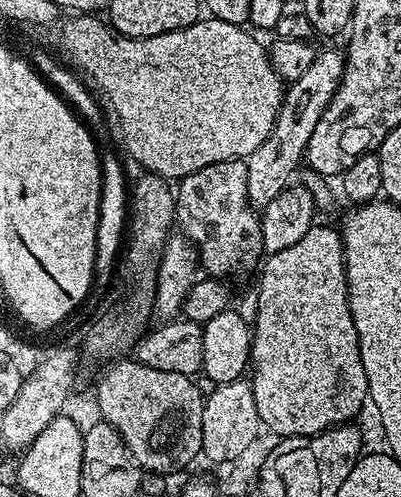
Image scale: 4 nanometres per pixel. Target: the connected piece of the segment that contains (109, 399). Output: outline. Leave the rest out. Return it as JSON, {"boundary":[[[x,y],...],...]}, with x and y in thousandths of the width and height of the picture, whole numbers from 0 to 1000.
{"boundary":[[[292,722],[252,759],[242,775],[242,815],[252,821],[249,845],[267,849],[307,883],[332,926],[364,952],[429,956],[439,944],[461,944],[481,926],[499,922],[506,891],[506,823],[514,801],[474,755],[446,755],[436,746],[387,746],[339,722]]]}

